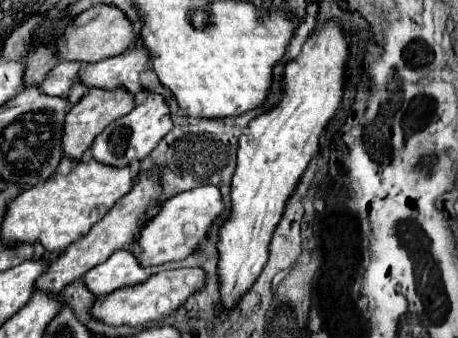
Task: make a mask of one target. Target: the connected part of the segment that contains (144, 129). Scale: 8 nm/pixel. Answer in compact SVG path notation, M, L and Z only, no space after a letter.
M149 93L147 101L139 107L135 107L131 113L127 113L125 117L109 123L93 141L91 151L95 161L103 163L103 165L111 165L111 167L127 167L127 163L131 163L133 159L141 161L145 159L155 147L157 143L171 131L173 123L169 117L169 107L163 101L161 95Z

